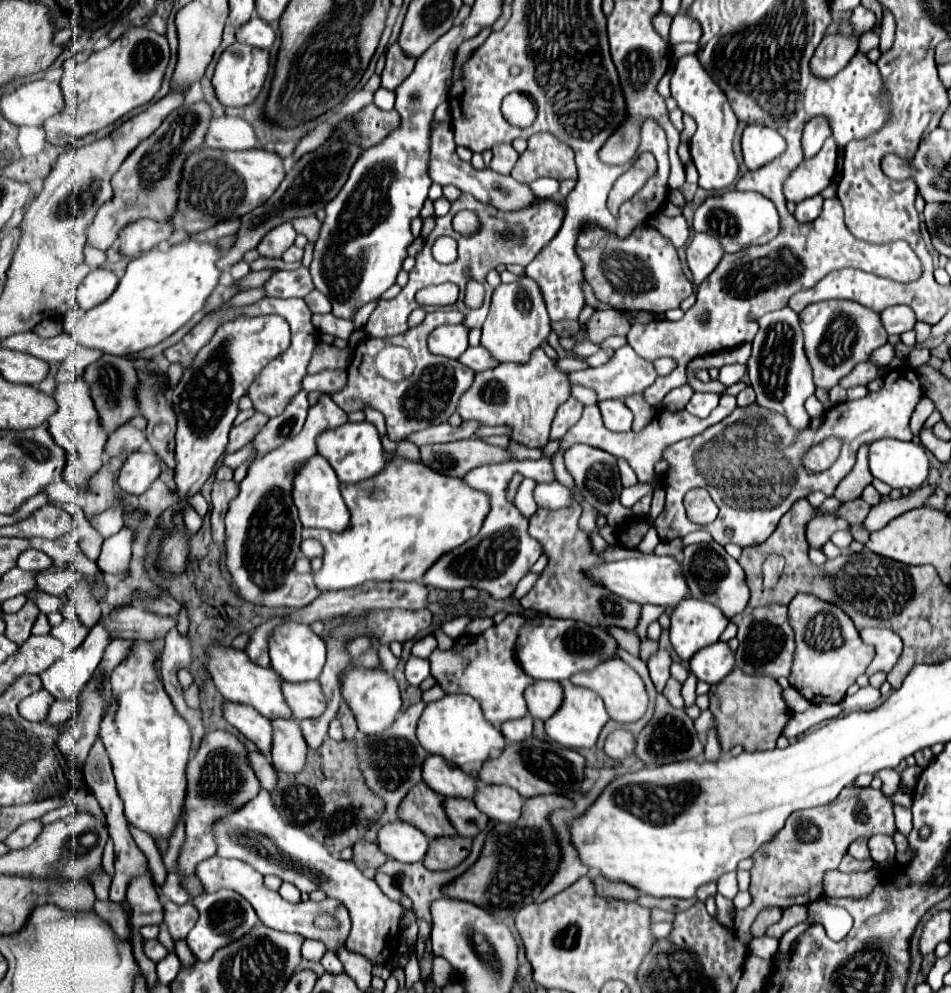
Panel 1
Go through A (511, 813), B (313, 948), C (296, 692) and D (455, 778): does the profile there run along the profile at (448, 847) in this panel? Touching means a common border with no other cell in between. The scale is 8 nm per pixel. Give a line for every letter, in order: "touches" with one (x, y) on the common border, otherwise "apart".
A: apart
B: apart
C: apart
D: apart

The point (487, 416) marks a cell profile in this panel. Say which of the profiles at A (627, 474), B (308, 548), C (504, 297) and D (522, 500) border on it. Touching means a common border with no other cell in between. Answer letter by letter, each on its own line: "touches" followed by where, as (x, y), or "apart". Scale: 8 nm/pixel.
A: apart
B: apart
C: touches (519, 363)
D: apart

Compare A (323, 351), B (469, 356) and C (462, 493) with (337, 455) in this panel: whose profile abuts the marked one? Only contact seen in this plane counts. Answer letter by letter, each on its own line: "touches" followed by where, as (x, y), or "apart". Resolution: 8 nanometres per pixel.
A: apart
B: apart
C: touches (364, 479)

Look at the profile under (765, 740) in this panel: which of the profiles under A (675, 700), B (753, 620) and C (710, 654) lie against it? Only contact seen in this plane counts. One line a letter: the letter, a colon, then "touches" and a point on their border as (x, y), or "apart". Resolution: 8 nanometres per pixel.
A: apart
B: touches (754, 675)
C: touches (724, 676)

